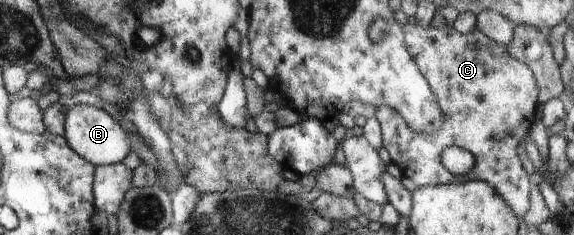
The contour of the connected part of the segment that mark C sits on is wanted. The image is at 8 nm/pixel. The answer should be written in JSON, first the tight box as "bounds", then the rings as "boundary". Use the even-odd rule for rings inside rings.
{"bounds":[375,22,538,219],"boundary":[[[407,22],[405,41],[420,72],[436,94],[444,125],[439,132],[425,135],[414,133],[405,122],[405,129],[409,129],[413,137],[421,137],[419,143],[405,143],[409,137],[401,133],[401,121],[393,121],[397,133],[391,133],[391,113],[397,113],[397,110],[390,106],[378,107],[375,118],[381,127],[382,146],[389,152],[392,163],[418,188],[469,180],[485,181],[511,207],[512,213],[523,219],[529,211],[531,187],[517,157],[517,143],[535,122],[538,86],[532,68],[517,61],[505,45],[497,45],[477,26],[469,33],[459,33],[454,26],[439,29]],[[453,146],[466,149],[475,156],[473,169],[464,176],[449,173],[441,161],[443,149]]]}

